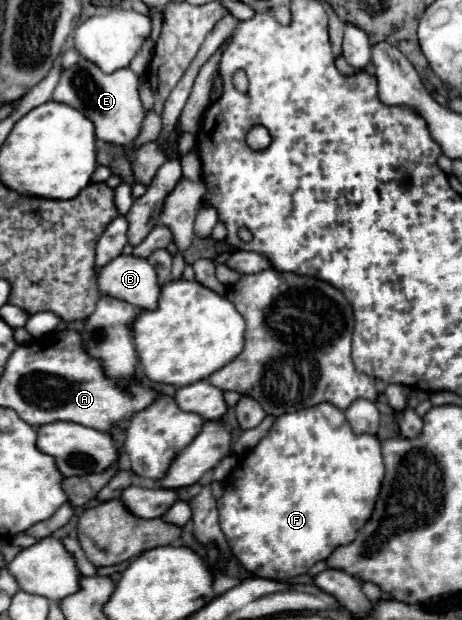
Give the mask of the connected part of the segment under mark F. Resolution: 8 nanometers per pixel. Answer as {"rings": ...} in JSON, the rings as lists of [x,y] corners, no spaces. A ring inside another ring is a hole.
{"rings":[[[322,402],[322,404],[316,404],[312,408],[304,408],[304,410],[298,410],[298,412],[292,412],[292,414],[284,414],[284,416],[280,416],[280,418],[274,420],[270,432],[244,458],[244,462],[240,464],[240,468],[236,468],[232,472],[224,496],[218,500],[218,504],[220,504],[218,506],[218,512],[220,512],[220,528],[222,528],[226,540],[228,540],[230,548],[232,548],[232,554],[236,556],[236,552],[238,552],[238,562],[248,572],[252,572],[254,576],[260,576],[260,578],[268,578],[268,580],[282,582],[282,580],[288,580],[288,578],[306,574],[316,562],[326,560],[336,546],[342,546],[342,544],[352,542],[352,538],[356,536],[356,532],[364,526],[364,522],[370,518],[370,514],[374,510],[374,502],[378,498],[382,478],[384,478],[384,462],[382,462],[382,454],[380,454],[380,440],[376,436],[368,436],[368,434],[356,436],[350,430],[350,424],[348,424],[344,412],[338,410],[336,406],[328,404],[328,402]]]}

